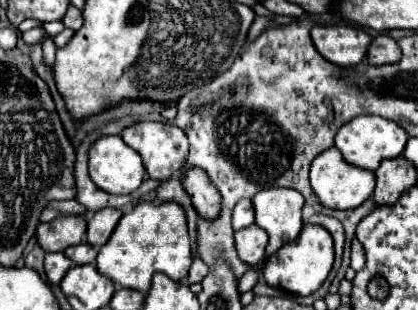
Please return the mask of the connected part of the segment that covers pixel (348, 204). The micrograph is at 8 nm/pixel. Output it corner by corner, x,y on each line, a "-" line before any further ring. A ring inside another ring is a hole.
329,148
321,152
311,164
311,186
323,206
337,208
337,210
349,210
349,208
361,206
373,194
375,176
373,172
365,172
363,168
347,164
337,148

